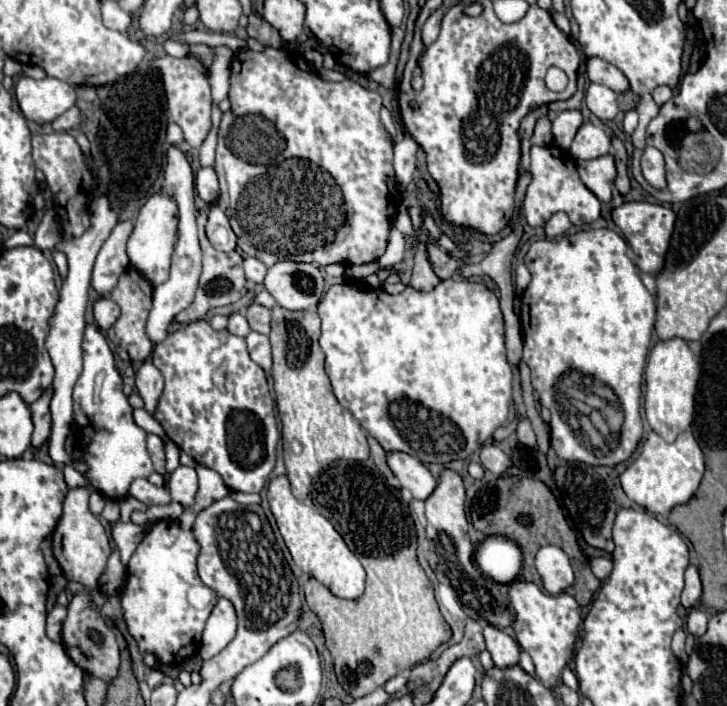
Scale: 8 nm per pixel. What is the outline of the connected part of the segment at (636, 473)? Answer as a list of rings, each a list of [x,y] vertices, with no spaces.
[[[690,430],[682,432],[672,444],[664,442],[656,432],[648,432],[640,456],[620,474],[620,482],[630,500],[654,514],[668,514],[674,506],[686,504],[694,496],[702,474],[704,456]]]

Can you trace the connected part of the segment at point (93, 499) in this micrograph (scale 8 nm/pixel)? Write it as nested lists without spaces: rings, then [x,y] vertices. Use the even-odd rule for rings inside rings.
[[[92,490],[92,494],[90,494],[90,512],[98,516],[104,508],[104,502],[106,502],[106,496],[102,496],[98,490]]]

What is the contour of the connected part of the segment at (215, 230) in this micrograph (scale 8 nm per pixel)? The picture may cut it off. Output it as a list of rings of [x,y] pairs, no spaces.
[[[212,204],[212,206],[210,206],[210,212],[208,212],[206,236],[208,236],[210,244],[212,244],[216,250],[230,252],[230,250],[236,248],[236,234],[232,232],[226,214],[224,214],[216,204]]]

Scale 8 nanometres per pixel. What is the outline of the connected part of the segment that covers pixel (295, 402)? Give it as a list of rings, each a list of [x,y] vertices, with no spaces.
[[[280,306],[272,308],[272,380],[276,406],[282,420],[282,446],[286,476],[298,500],[304,500],[312,490],[312,478],[318,476],[334,460],[366,460],[368,442],[362,426],[342,404],[338,404],[332,384],[324,372],[324,352],[318,344],[320,320],[316,312],[290,312]]]

